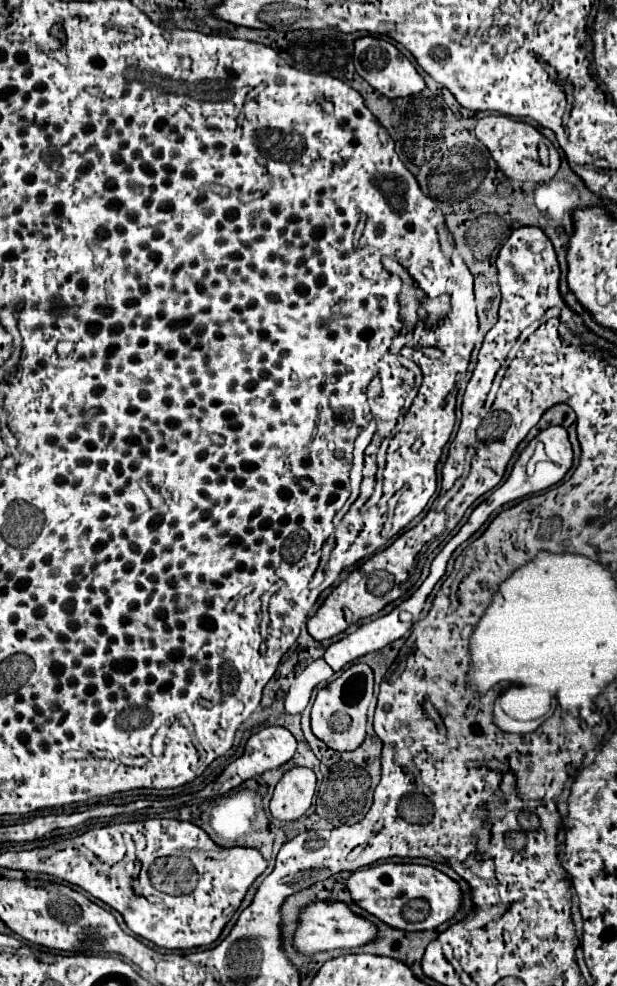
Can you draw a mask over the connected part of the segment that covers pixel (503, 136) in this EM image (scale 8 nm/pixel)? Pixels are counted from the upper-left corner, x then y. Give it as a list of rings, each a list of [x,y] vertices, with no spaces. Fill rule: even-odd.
[[[486,115],[482,119],[478,119],[476,123],[476,137],[488,147],[492,159],[498,163],[500,171],[516,181],[550,181],[550,177],[556,175],[558,167],[560,167],[560,155],[554,149],[554,145],[530,123],[524,121],[516,121],[512,117],[506,115]],[[544,141],[548,143],[550,149],[550,161],[546,167],[542,167],[540,159],[538,159],[538,143]]]

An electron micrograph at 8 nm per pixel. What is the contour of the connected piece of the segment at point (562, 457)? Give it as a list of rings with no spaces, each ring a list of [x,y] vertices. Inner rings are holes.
[[[548,427],[536,437],[536,441],[542,441],[544,445],[548,445],[546,453],[552,463],[562,467],[564,471],[572,467],[572,445],[568,441],[568,431],[564,427]]]

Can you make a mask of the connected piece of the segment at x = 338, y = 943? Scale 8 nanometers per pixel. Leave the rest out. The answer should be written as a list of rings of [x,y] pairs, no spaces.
[[[312,903],[300,915],[300,925],[294,943],[302,955],[310,955],[330,949],[360,947],[372,941],[372,937],[376,937],[376,927],[368,919],[354,915],[350,907],[342,907],[342,903]]]

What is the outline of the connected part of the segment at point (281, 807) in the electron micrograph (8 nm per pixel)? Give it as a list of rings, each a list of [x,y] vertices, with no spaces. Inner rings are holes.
[[[294,767],[284,773],[276,785],[274,797],[270,801],[270,811],[280,821],[294,821],[302,817],[314,799],[316,775],[312,769]]]

